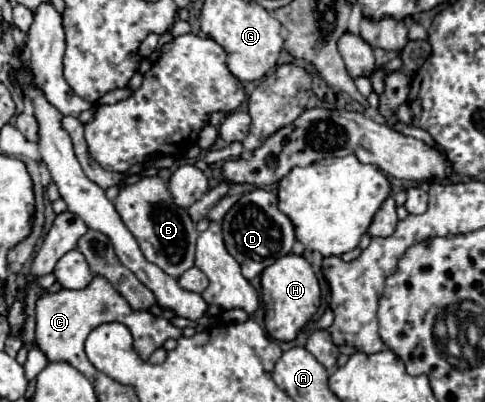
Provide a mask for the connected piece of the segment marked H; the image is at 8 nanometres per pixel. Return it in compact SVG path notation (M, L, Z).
M285 255L269 265L261 273L261 301L265 305L265 329L275 341L293 341L303 325L317 311L321 301L319 281L313 273L311 263L301 255Z

